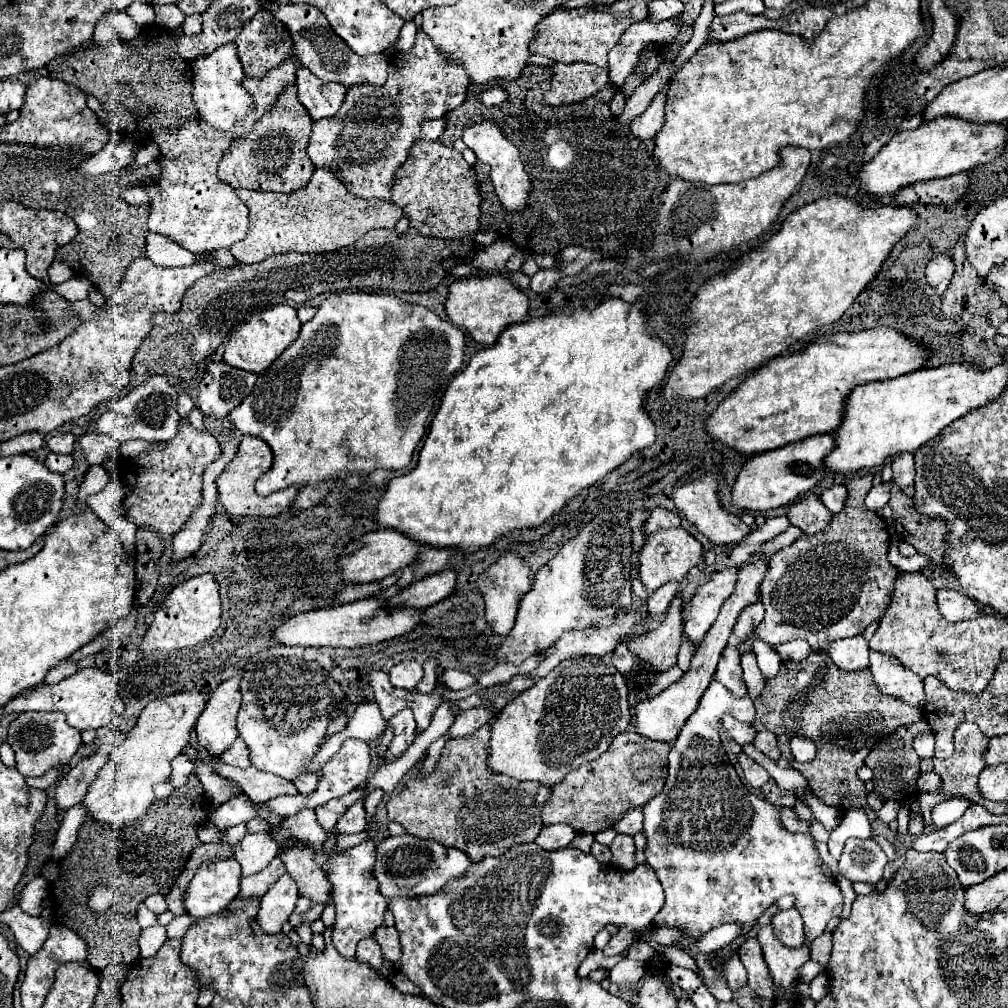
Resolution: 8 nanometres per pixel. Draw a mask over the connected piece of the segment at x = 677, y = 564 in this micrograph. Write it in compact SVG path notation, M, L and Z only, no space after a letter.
M670 528L664 532L656 532L654 536L650 536L644 544L644 548L638 554L640 560L640 580L646 586L646 590L652 594L658 588L662 588L668 582L682 582L690 568L698 566L698 562L704 556L704 548L702 544L684 528Z

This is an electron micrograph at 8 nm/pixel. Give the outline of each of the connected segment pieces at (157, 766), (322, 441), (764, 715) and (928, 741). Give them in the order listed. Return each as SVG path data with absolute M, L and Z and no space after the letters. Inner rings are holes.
M200 690L180 692L166 698L150 702L130 730L128 738L116 746L108 764L98 772L96 780L88 786L84 800L80 802L86 808L86 816L94 818L104 826L128 826L134 820L146 816L148 808L154 804L154 786L168 782L170 762L178 756L190 738L190 728L196 724L200 712L204 710L206 698Z
M331 293L320 304L316 316L302 324L300 340L296 340L268 372L258 376L252 394L228 414L230 424L240 434L262 438L274 452L274 464L270 472L256 482L256 492L268 496L276 492L276 488L318 484L332 476L342 480L350 472L370 474L376 468L406 468L426 434L434 394L444 380L460 370L462 360L464 332L452 322L444 322L430 308L402 302L389 293ZM322 332L326 338L318 338Z
M812 652L802 662L782 662L778 676L766 680L764 696L760 696L754 706L756 718L752 726L758 732L772 732L784 758L794 758L788 746L792 736L808 736L814 740L816 758L808 764L792 762L792 766L808 778L814 796L828 806L836 806L842 814L852 806L866 808L864 782L856 776L856 770L864 764L876 740L898 726L922 718L922 710L884 696L876 688L870 670L842 670L824 652Z
M924 732L920 736L916 736L914 740L914 750L916 754L924 760L924 758L932 758L934 756L934 734L932 732Z

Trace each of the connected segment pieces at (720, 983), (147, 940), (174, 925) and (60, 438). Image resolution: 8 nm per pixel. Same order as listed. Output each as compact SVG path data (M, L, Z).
M698 956L698 958L696 958L696 964L698 964L698 968L700 968L702 982L706 984L706 988L710 990L710 994L712 994L714 998L718 998L718 1000L724 1000L724 1002L732 1000L732 992L726 988L724 980L716 974L716 970L710 968L710 964L706 962L706 956Z
M156 924L156 926L152 926L152 928L142 930L142 934L140 934L140 938L138 938L140 956L142 956L142 958L154 956L154 954L162 948L164 940L166 940L166 928L164 928L162 924Z
M182 914L182 916L176 916L166 928L168 928L168 938L184 938L184 934L194 926L194 924L198 924L200 920L198 918L192 918L192 916L186 916L186 914Z
M54 434L48 438L46 446L50 452L56 454L70 454L74 450L74 434Z

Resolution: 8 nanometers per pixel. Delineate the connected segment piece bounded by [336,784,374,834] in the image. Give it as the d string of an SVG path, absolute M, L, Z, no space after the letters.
M368 784L366 786L366 792L360 800L356 800L348 810L346 814L338 820L336 824L336 830L340 834L356 834L356 832L362 832L366 828L366 812L364 812L364 800L368 794L372 794L374 790L374 784Z

